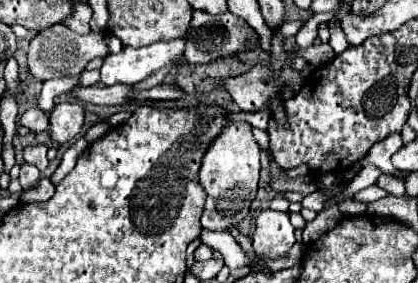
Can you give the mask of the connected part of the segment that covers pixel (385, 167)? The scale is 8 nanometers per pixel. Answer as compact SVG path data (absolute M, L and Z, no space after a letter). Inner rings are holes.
M395 133L395 135L389 135L387 139L381 139L379 143L375 143L375 147L371 147L371 153L367 153L363 159L361 159L361 165L375 165L379 167L383 173L389 173L389 175L397 175L395 167L391 165L391 155L401 147L401 135Z

